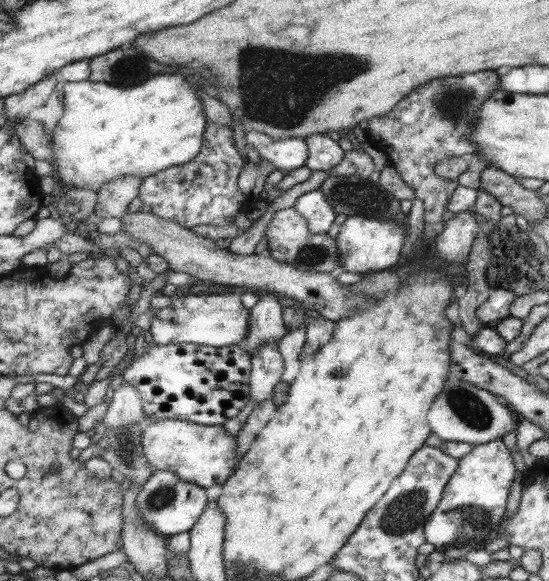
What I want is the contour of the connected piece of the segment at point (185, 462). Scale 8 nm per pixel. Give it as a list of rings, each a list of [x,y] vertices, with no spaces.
[[[171,419],[155,420],[143,424],[141,447],[145,461],[153,471],[171,471],[185,483],[195,483],[204,489],[223,485],[235,471],[235,435],[225,433],[223,424],[204,426]]]

